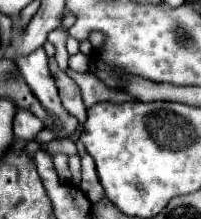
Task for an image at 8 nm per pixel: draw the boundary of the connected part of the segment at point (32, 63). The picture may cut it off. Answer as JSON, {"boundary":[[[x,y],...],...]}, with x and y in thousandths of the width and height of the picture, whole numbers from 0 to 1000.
{"boundary":[[[214,215],[174,224],[164,242],[124,251],[124,260],[85,260],[85,306],[114,342],[114,361],[134,370],[134,388],[154,397],[164,434],[204,461],[204,479],[274,534],[294,534],[313,553],[313,580],[323,580],[323,607],[333,626],[363,616],[363,598],[383,589],[383,543],[363,525],[343,525],[303,461],[294,461],[294,434],[284,434],[284,397],[274,397],[274,370],[244,333],[244,306],[234,306],[234,251],[214,233]]]}

